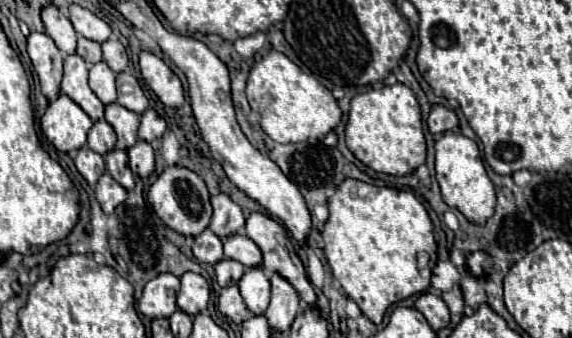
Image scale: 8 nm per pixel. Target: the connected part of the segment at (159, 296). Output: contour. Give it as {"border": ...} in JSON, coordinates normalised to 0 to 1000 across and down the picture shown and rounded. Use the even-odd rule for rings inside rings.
{"border":[[[278,808],[264,831],[253,837],[250,873],[243,885],[243,920],[253,938],[295,938],[309,920],[309,861],[313,861],[313,820],[302,808]]]}

